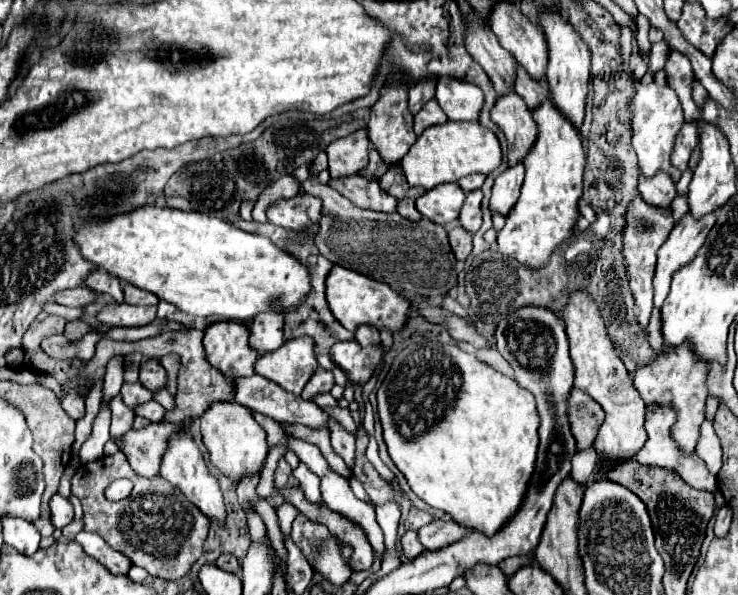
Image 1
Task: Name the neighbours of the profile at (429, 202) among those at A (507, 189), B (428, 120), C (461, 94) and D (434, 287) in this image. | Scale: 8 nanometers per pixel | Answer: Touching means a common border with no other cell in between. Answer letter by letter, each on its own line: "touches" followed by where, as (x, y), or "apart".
A: apart
B: apart
C: apart
D: touches (432, 221)

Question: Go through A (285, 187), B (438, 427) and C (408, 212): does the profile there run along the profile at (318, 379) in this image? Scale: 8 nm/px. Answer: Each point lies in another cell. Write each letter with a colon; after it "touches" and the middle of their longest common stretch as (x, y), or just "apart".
A: apart
B: apart
C: apart

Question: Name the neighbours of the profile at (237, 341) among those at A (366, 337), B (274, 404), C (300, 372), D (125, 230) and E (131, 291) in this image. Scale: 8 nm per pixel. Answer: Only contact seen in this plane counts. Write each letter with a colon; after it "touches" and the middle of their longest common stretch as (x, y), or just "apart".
A: apart
B: touches (243, 377)
C: touches (254, 364)
D: touches (233, 320)
E: apart

